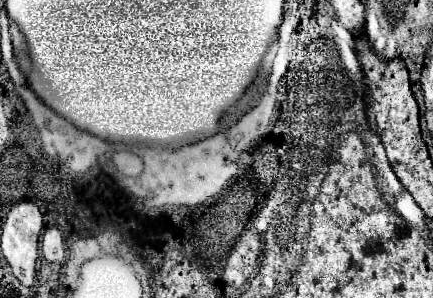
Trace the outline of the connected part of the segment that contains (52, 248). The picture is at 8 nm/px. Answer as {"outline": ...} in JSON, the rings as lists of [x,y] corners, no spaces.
{"outline":[[[49,228],[43,238],[41,238],[41,252],[45,256],[45,260],[49,262],[57,262],[61,264],[65,258],[65,248],[63,248],[63,236],[59,232],[59,228]]]}

